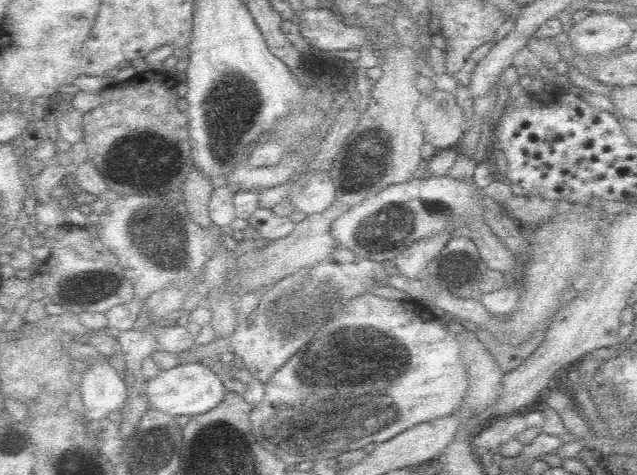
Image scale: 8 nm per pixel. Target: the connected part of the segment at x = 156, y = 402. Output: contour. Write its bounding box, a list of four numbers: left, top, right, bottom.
[146,362,228,416]

